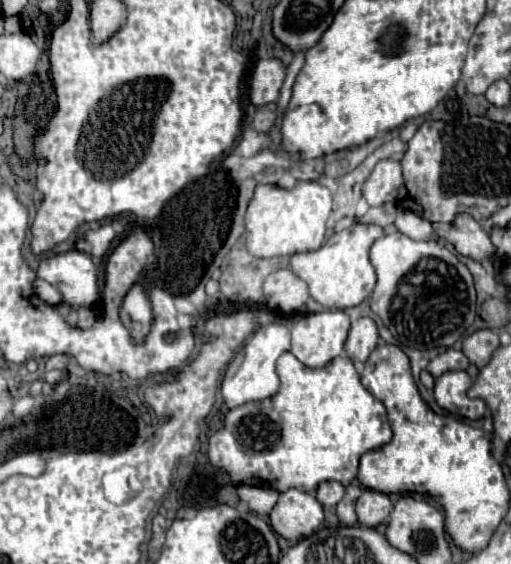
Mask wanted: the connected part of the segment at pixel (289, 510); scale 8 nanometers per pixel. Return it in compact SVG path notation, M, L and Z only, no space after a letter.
M288 489L286 493L282 493L270 513L274 531L292 543L316 533L322 521L324 509L318 499L298 489Z

